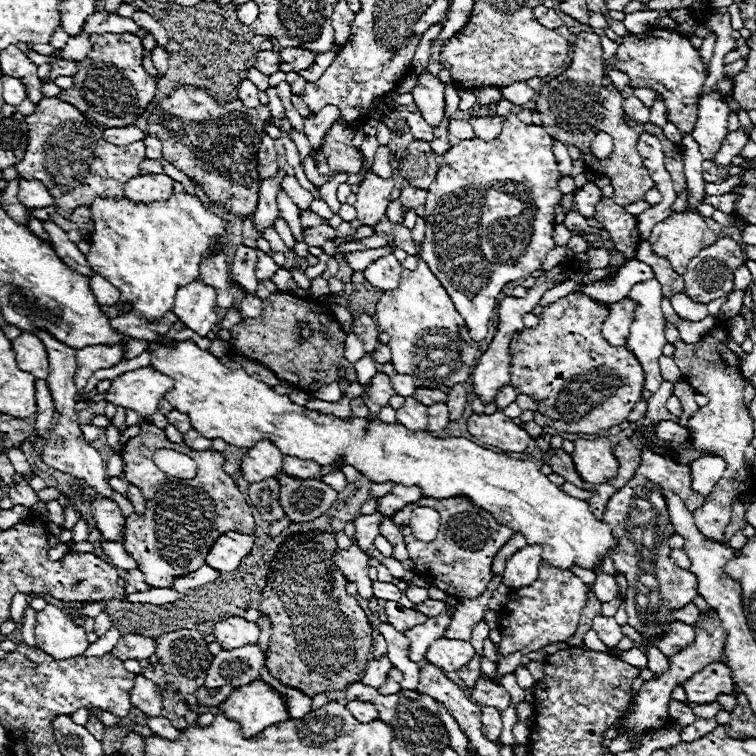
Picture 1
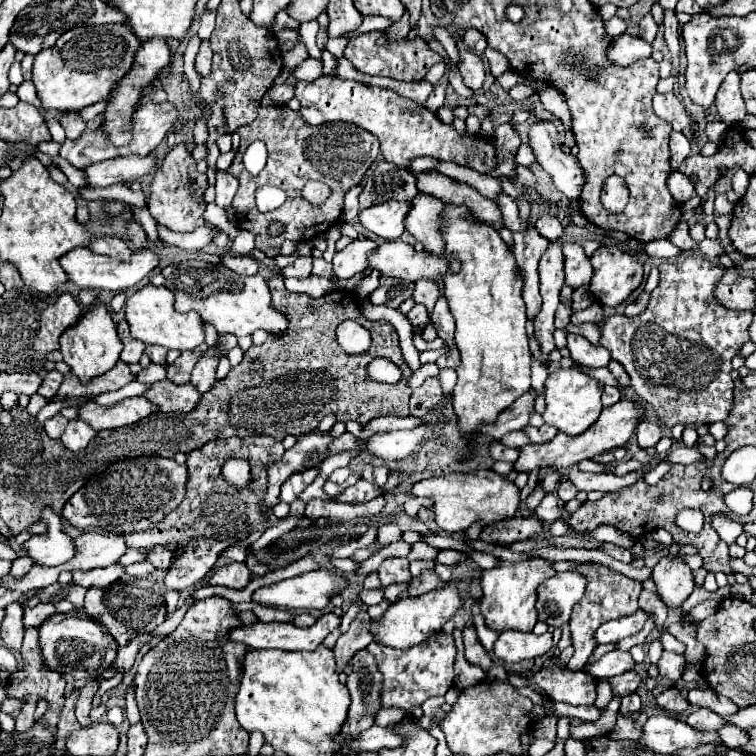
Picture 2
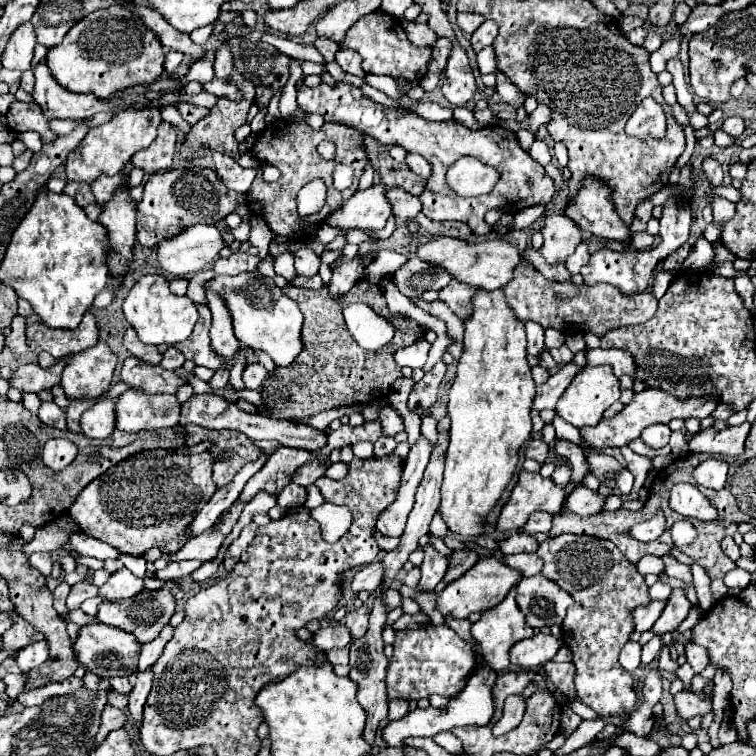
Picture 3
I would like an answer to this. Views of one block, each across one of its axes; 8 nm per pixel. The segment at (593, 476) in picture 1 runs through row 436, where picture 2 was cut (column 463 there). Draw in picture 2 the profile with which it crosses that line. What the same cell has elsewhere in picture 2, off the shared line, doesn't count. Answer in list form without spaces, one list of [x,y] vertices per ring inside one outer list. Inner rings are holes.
[[[452,582],[448,586],[432,590],[430,594],[424,594],[424,596],[418,596],[418,598],[398,600],[394,606],[390,606],[386,610],[380,624],[370,622],[370,626],[372,626],[372,632],[374,632],[378,644],[406,650],[410,646],[416,646],[416,644],[424,642],[424,640],[428,640],[432,634],[440,632],[442,624],[448,622],[462,606],[464,606],[464,598],[460,594],[460,588],[458,588],[456,582]]]

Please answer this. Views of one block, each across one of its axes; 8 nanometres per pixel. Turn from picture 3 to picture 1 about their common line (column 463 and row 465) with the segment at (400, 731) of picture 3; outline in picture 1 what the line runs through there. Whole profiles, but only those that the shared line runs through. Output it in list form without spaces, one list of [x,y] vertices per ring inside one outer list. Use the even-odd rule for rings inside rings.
[[[702,456],[690,464],[692,468],[692,488],[702,496],[712,492],[712,486],[722,478],[726,470],[726,460],[720,456]]]

